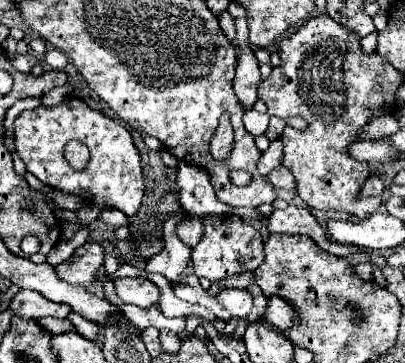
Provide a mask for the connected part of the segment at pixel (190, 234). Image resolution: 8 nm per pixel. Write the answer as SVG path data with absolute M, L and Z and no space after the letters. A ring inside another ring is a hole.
M189 216L183 222L177 224L177 236L187 244L187 246L195 246L201 238L203 238L203 224L201 218L197 216Z

